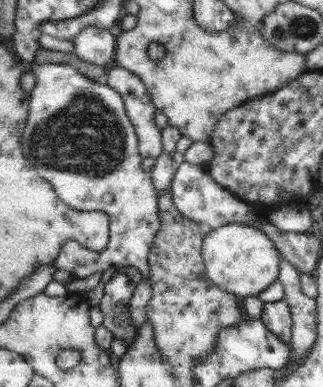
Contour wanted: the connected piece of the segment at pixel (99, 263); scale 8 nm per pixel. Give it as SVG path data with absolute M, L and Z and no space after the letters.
M28 63L28 72L36 79L28 101L27 123L23 131L21 149L39 177L49 181L53 189L69 207L76 210L103 212L110 219L110 238L105 249L95 251L83 247L78 241L65 241L52 263L57 270L68 271L72 279L83 279L95 273L105 272L113 266L135 267L142 279L149 279L148 255L156 233L160 228L158 191L153 187L150 172L141 168L143 157L138 150L138 138L134 126L126 114L121 95L107 84L87 78L69 65Z

